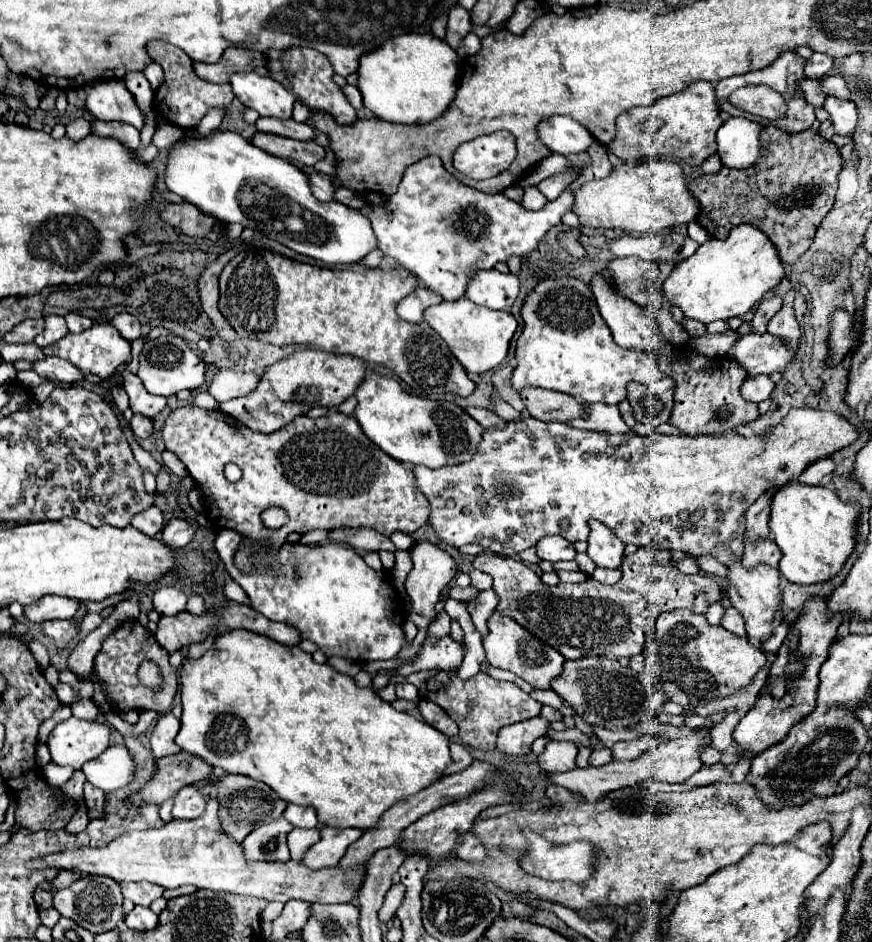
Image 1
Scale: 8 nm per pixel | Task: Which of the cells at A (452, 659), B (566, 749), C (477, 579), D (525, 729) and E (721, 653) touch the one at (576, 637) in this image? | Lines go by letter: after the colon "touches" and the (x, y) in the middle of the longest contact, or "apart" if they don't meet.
A: apart
B: apart
C: touches (485, 573)
D: apart
E: touches (666, 611)

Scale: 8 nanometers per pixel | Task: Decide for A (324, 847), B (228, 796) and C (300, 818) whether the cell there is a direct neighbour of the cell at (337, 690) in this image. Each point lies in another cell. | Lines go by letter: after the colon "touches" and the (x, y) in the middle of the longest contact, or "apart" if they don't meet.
A: touches (344, 827)
B: touches (262, 782)
C: touches (306, 805)

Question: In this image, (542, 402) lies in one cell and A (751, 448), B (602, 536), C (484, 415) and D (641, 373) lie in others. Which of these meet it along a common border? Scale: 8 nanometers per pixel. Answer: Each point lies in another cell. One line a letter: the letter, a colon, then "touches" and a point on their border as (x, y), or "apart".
A: touches (545, 420)
B: apart
C: apart
D: touches (553, 390)

